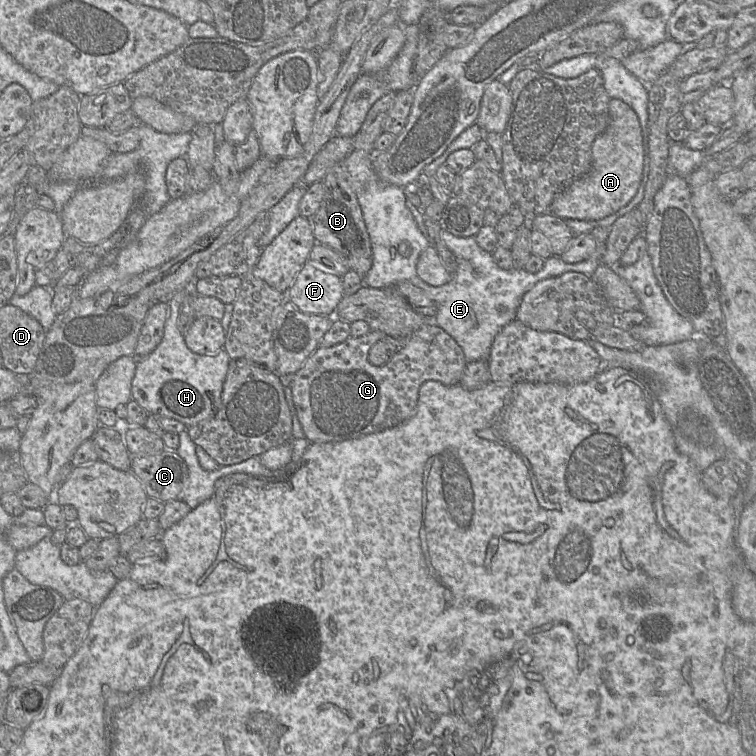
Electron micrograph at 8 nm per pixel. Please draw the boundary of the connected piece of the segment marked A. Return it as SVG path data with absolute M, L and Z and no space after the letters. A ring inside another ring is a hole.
M621 99L609 101L609 123L592 144L592 168L556 196L550 212L562 219L595 220L616 213L637 192L643 173L642 129L636 112Z

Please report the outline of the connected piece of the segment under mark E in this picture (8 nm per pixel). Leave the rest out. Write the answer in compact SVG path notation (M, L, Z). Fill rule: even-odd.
M596 227L590 232L597 241L597 249L588 259L577 263L566 263L560 256L550 256L543 268L537 273L523 269L501 269L495 263L493 255L480 248L475 236L457 237L447 229L442 229L440 237L454 254L457 269L451 280L442 286L431 286L420 280L427 296L437 305L433 321L448 333L462 348L466 364L472 361L488 360L496 335L509 322L516 319L516 313L522 298L534 285L544 279L560 276L567 272L579 272L589 278L601 263L610 228Z

